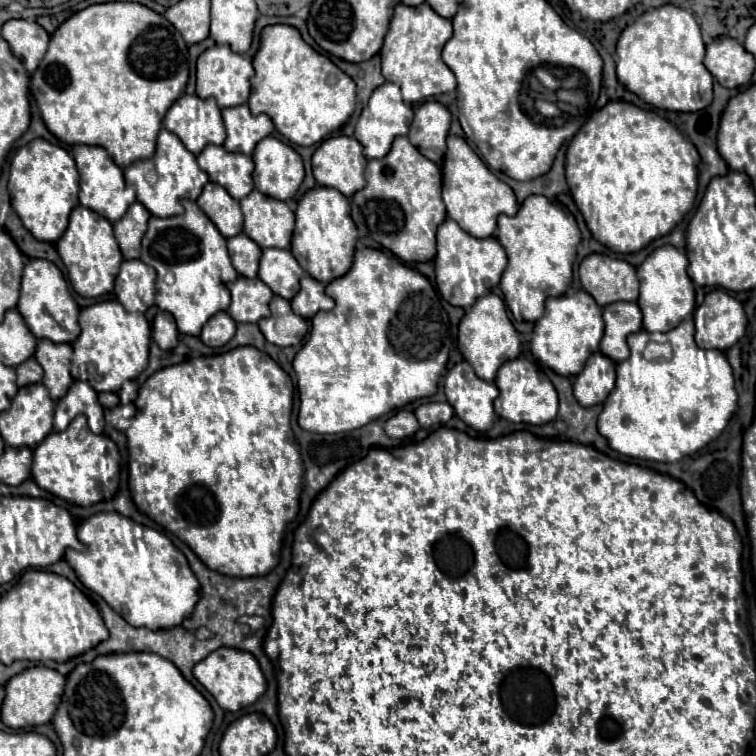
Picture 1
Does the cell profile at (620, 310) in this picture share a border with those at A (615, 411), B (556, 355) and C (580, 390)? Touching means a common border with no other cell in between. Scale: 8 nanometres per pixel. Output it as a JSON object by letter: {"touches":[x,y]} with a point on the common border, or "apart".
{"A":{"touches":[627,346]},"B":{"touches":[603,328]},"C":{"touches":[607,356]}}

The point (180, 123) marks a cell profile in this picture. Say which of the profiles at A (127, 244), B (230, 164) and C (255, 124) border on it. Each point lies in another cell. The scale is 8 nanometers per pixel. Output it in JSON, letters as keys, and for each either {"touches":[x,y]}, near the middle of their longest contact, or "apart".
{"A":"apart","B":{"touches":[208,145]},"C":{"touches":[224,126]}}

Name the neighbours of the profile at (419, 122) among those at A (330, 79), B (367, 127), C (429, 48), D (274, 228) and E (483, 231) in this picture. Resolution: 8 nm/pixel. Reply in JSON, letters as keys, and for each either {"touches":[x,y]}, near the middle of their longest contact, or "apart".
{"A":"apart","B":{"touches":[411,122]},"C":{"touches":[423,100]},"D":"apart","E":{"touches":[446,146]}}

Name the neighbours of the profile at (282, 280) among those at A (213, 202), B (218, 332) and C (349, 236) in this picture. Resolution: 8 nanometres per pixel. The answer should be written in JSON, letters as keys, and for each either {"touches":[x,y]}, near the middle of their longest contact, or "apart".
{"A":"apart","B":"apart","C":{"touches":[297,261]}}

